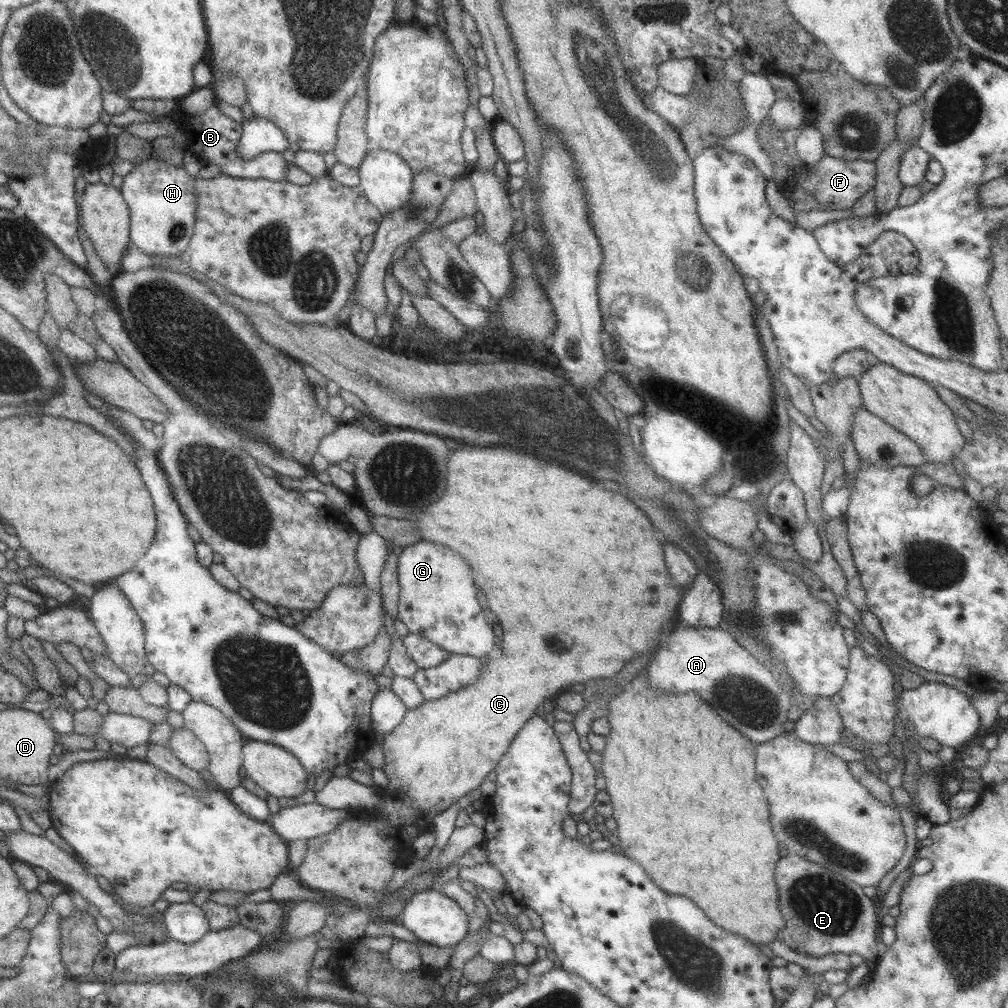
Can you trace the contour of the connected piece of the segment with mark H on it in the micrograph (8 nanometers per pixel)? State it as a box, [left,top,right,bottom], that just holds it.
[119,159,195,256]

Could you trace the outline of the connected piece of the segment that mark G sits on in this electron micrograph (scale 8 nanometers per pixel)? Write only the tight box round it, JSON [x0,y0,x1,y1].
[397,540,495,658]

